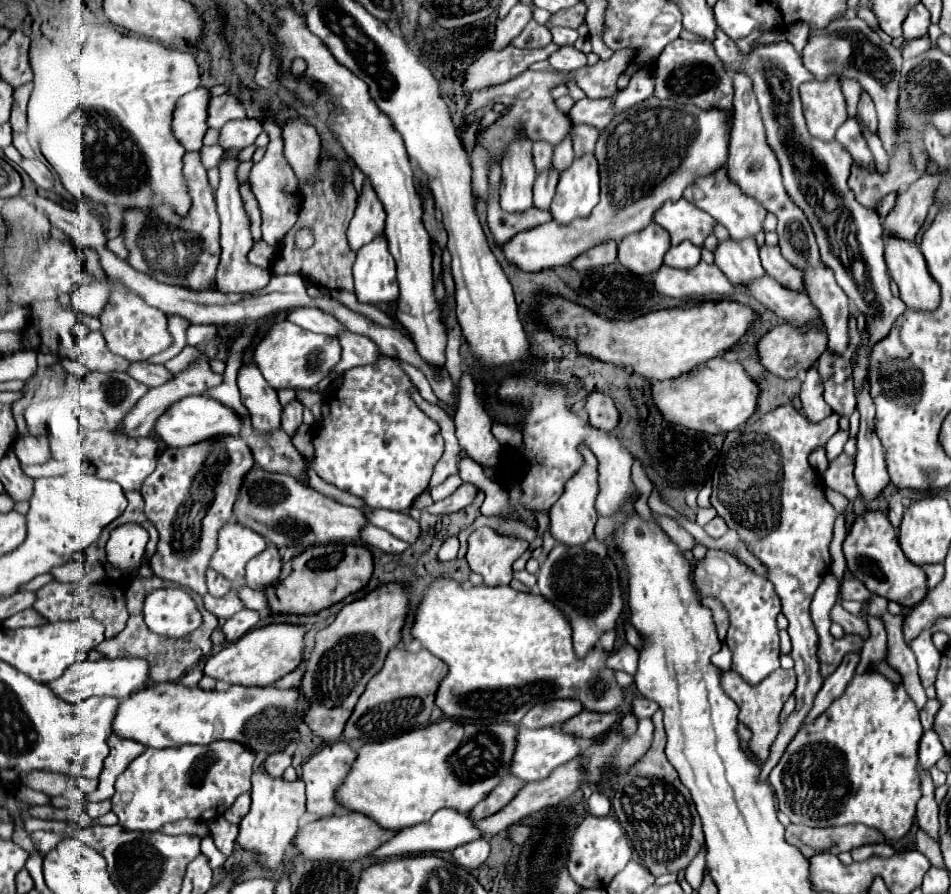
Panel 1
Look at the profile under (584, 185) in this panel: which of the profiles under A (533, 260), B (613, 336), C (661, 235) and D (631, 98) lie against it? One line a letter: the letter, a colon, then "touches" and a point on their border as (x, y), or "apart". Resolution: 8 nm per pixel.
A: touches (598, 197)
B: apart
C: apart
D: apart

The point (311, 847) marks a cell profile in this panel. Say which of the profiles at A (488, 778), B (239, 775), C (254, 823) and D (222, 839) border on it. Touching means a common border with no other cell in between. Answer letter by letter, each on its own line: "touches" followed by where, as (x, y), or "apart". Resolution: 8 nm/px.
A: touches (371, 818)
B: apart
C: touches (296, 834)
D: apart

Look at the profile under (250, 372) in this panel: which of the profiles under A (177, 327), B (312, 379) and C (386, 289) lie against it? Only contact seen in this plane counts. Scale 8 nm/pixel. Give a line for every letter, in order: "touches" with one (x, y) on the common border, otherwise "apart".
A: apart
B: touches (263, 377)
C: apart

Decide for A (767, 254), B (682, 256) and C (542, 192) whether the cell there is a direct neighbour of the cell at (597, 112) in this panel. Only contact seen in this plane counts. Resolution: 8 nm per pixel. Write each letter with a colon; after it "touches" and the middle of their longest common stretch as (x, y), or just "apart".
A: apart
B: apart
C: apart

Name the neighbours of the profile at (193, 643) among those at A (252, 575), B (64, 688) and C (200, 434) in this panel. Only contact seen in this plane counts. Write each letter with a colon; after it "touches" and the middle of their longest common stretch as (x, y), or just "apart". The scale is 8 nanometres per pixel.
A: apart
B: touches (141, 658)
C: apart

